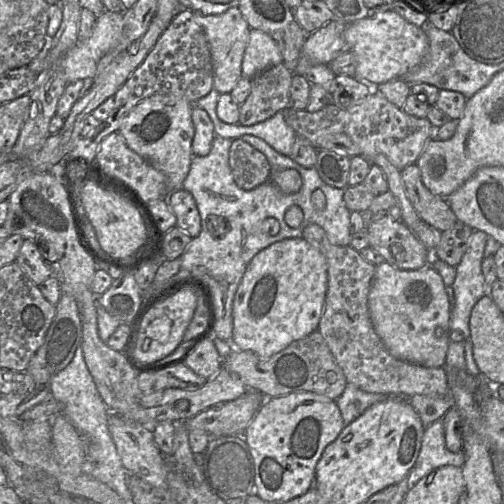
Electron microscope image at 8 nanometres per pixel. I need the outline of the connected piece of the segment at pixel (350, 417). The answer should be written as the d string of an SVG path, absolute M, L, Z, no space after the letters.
M348 383L342 395L336 400L343 418L344 427L361 416L370 406L388 398L397 397L365 392L356 385Z

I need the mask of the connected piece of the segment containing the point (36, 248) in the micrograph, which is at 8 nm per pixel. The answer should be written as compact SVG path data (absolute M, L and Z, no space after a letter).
M24 239L15 261L37 286L53 275L43 249L46 249L44 245L39 245L31 239Z

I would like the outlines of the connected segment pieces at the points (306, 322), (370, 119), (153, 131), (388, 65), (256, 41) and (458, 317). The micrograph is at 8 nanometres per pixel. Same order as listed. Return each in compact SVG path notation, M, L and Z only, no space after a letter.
M302 238L276 242L248 265L233 302L232 341L242 351L269 358L318 330L328 289L327 261Z
M370 93L364 99L360 100L359 102L357 102L356 104L352 105L350 108L347 109L346 125L345 125L344 133L347 134L352 139L352 141L359 147L360 152L361 152L361 156L368 159L371 162L371 164L372 164L372 159L376 155L383 154L388 158L388 160L397 169L402 170L403 168L405 168L406 166L408 166L410 164L416 164L416 161L418 160L419 156L423 152L427 142L434 137L435 129L438 129L438 128L435 128L434 126L432 126L432 124L429 122L428 119L426 119L426 118L417 118L415 116L408 115L401 108L398 108L394 104L389 102L383 95L381 95L379 93Z
M171 93L154 94L135 105L125 115L119 128L127 145L165 174L169 194L183 189L194 156L192 109L193 104L182 97Z
M385 11L350 23L345 38L356 60L355 77L370 85L398 79L417 66L428 50L428 37L424 30L394 11Z
M251 29L242 62L242 74L252 79L262 71L283 63L276 41L267 33Z
M474 230L467 249L456 266L456 278L450 286L455 303L450 317L450 332L458 330L465 340L470 338L470 315L475 304L486 295L485 278L481 270L488 235Z

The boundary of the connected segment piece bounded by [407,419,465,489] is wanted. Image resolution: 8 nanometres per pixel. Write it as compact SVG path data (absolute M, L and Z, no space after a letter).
M438 419L425 428L418 457L408 473L408 489L413 488L423 476L436 468L446 465L462 467L464 462L462 449L452 453L446 448L442 420Z

